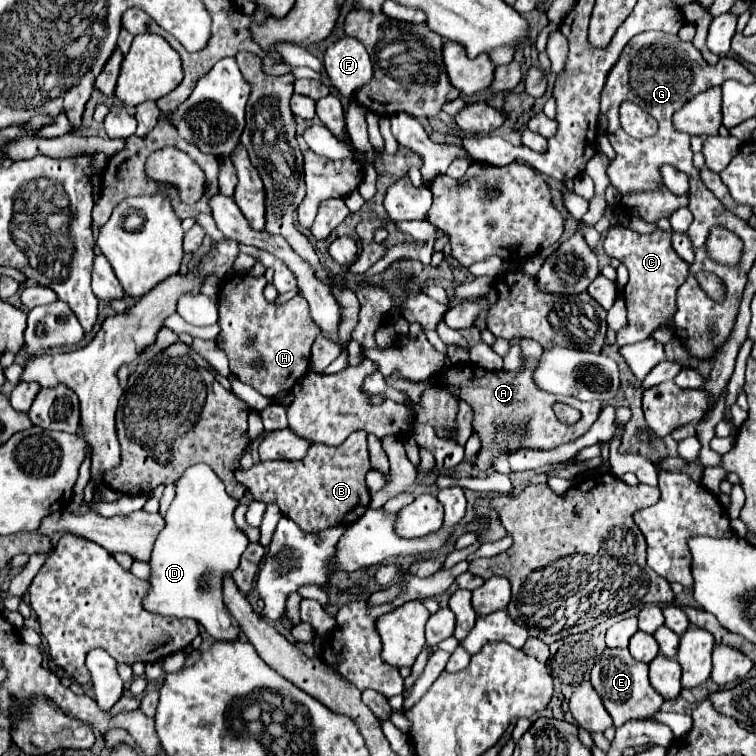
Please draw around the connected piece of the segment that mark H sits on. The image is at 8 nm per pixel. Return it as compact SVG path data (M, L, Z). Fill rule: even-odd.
M231 274L221 280L219 286L219 336L217 346L227 354L231 372L253 388L277 388L257 390L267 398L275 398L279 392L287 392L295 386L295 380L305 376L311 344L319 334L319 328L309 318L307 300L295 296L293 300L277 306L269 304L263 296L267 278Z

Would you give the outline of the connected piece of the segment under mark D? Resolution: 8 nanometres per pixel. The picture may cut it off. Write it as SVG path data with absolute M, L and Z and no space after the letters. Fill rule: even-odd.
M195 464L179 478L177 496L163 516L165 526L149 558L149 590L143 596L147 612L165 618L195 620L215 640L231 642L239 636L239 624L223 602L223 578L237 570L239 558L249 544L233 520L237 504L207 464Z

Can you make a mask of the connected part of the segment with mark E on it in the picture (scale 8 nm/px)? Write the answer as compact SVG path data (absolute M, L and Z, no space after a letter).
M605 648L603 654L595 658L595 666L591 670L591 684L601 696L607 712L611 714L615 728L623 726L627 720L633 718L653 716L663 704L663 698L649 682L649 666L645 662L637 662L627 648Z

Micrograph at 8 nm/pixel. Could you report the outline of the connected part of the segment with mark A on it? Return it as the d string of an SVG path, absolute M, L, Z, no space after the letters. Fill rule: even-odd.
M521 340L519 346L521 346L521 354L523 354L523 366L519 372L483 370L483 368L475 366L473 362L465 362L465 364L449 366L447 372L443 372L439 376L431 376L417 384L413 384L411 380L405 380L401 374L387 376L385 382L387 382L387 386L391 386L395 390L405 392L413 400L413 404L421 402L421 394L429 386L439 386L439 388L451 392L459 402L465 400L473 408L473 432L481 440L481 450L471 460L471 464L473 464L473 468L487 472L493 468L499 454L511 454L511 452L517 452L523 448L551 450L551 448L557 448L559 444L577 440L591 428L591 424L597 420L597 416L601 412L601 404L595 404L595 402L587 402L587 406L583 406L581 402L571 400L571 398L559 398L559 396L551 396L547 392L539 392L539 388L535 388L535 384L531 384L531 368L535 368L535 360L539 360L539 352L543 352L543 348L539 344L535 344L535 340ZM557 402L567 402L571 406L579 406L579 410L583 412L581 422L575 426L561 424L553 414L553 404L557 404Z

